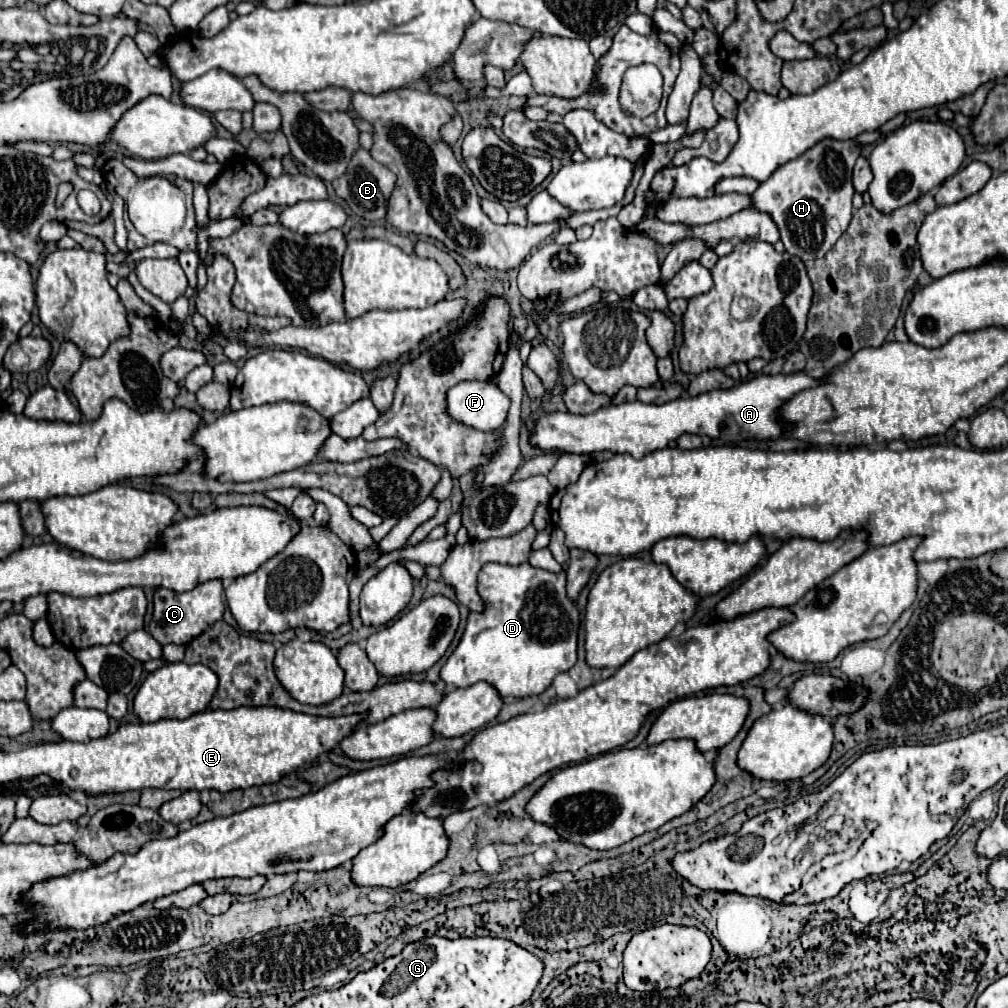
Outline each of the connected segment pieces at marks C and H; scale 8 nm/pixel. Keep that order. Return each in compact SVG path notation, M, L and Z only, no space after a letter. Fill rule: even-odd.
M208 580L204 584L198 584L194 590L182 594L172 592L168 588L158 588L154 592L154 614L148 632L162 646L188 644L204 630L208 630L214 622L222 620L222 614L224 614L224 588L220 580Z
M824 138L796 160L780 166L752 194L754 208L768 212L780 230L788 254L804 262L824 258L836 240L846 232L852 218L852 168L862 152L856 140Z

